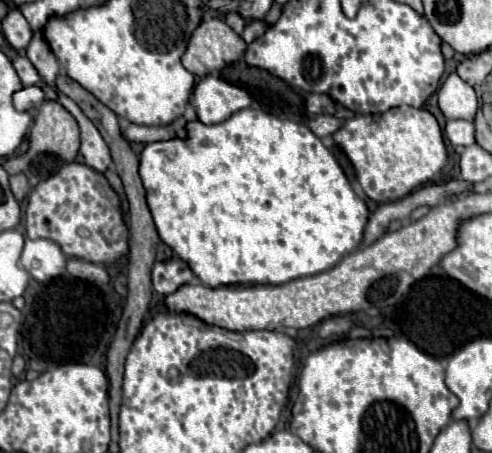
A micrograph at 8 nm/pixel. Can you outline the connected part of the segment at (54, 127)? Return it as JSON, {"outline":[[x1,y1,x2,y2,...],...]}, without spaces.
{"outline":[[44,101,30,129,28,153,36,155,54,149,64,161,72,161,78,155,78,147,80,131,76,119,58,101]]}

